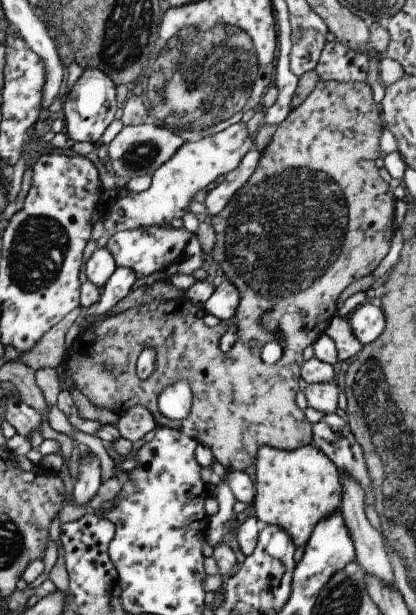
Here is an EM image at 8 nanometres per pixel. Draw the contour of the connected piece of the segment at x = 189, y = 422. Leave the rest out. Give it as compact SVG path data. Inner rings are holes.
M319 81L312 92L302 100L302 104L288 112L284 120L276 126L276 132L274 132L270 143L261 151L257 166L250 178L248 178L248 182L232 196L231 200L228 200L228 204L224 206L224 209L219 214L206 218L208 224L216 233L216 242L214 242L214 246L210 250L208 261L222 269L226 280L238 292L239 307L236 310L236 314L232 316L232 320L230 320L230 326L234 326L238 330L238 340L232 344L228 351L218 350L218 348L214 348L214 342L220 341L222 337L222 322L216 324L213 328L206 327L206 324L204 324L204 316L206 315L204 304L193 304L185 296L168 301L155 299L148 304L128 308L128 310L124 310L124 312L116 314L116 316L108 316L108 318L88 326L83 332L79 332L76 340L71 345L72 348L76 348L76 352L68 354L68 350L65 350L65 356L62 361L64 374L72 380L72 386L79 390L88 402L96 408L109 410L117 415L120 412L124 413L135 405L146 408L150 412L156 427L177 429L186 434L186 436L194 438L196 443L202 444L202 446L206 446L210 450L214 461L218 462L226 471L250 472L254 464L254 458L256 458L256 450L260 446L294 451L308 445L310 440L312 440L311 425L304 418L303 410L300 410L295 404L295 396L299 390L300 366L302 366L303 362L302 352L306 346L312 345L322 334L325 334L330 320L337 312L336 300L339 294L352 282L374 272L374 268L380 264L382 258L388 253L389 246L397 233L394 229L393 209L395 198L392 193L393 190L388 183L380 178L381 172L375 167L375 160L383 155L379 147L379 138L383 129L379 106L374 103L371 96L371 88L368 84L364 84L364 82L338 83L335 81ZM268 310L272 314L277 311L281 312L278 317L278 328L274 332L268 332L266 328L260 326L260 318ZM272 341L278 342L280 348L282 348L282 356L274 364L265 364L260 359L261 349L266 343ZM148 347L154 350L154 370L152 370L149 378L140 381L134 372L134 364L139 353L144 352L144 349L148 349ZM178 380L184 380L190 386L192 394L190 411L183 420L168 420L168 418L162 417L160 412L158 412L156 398L160 394L160 390L164 390L164 386L170 386L172 382L178 382Z

